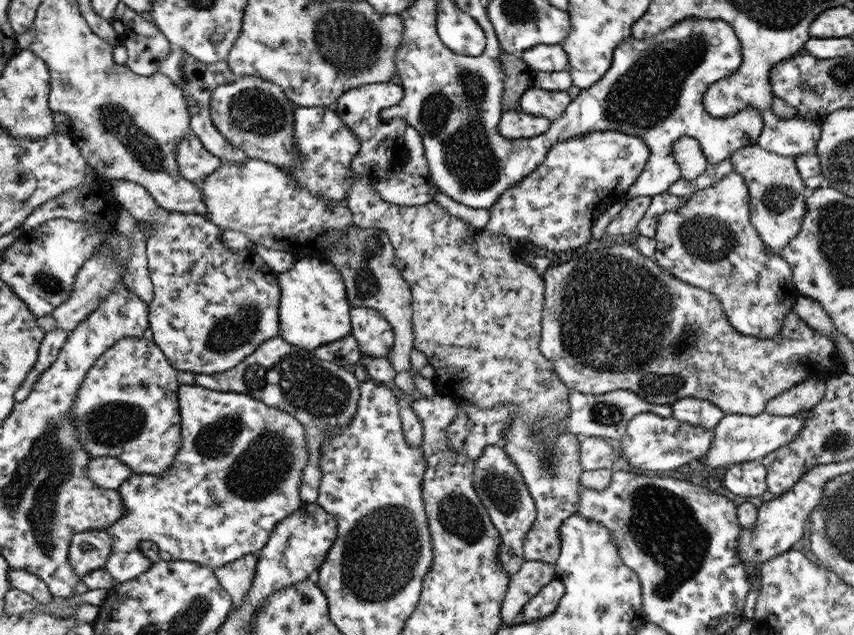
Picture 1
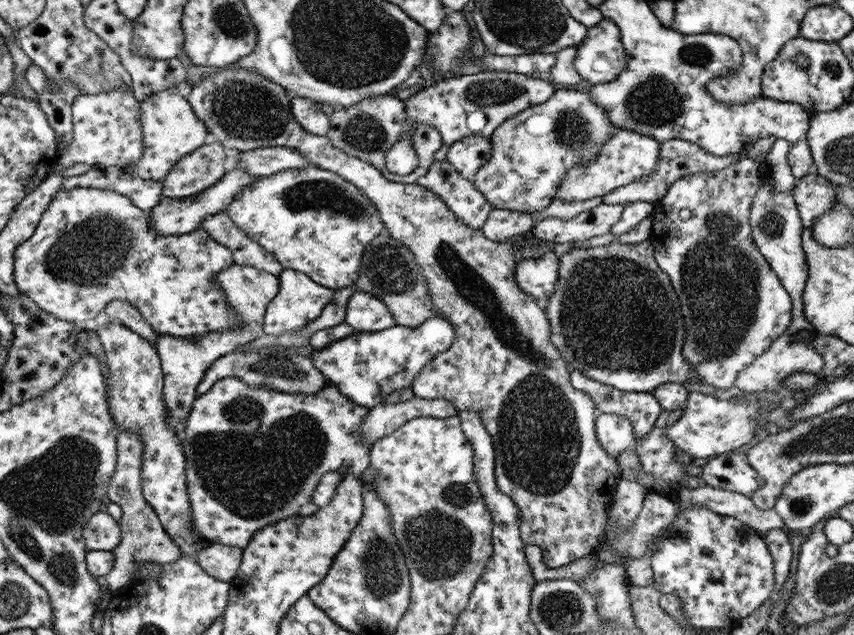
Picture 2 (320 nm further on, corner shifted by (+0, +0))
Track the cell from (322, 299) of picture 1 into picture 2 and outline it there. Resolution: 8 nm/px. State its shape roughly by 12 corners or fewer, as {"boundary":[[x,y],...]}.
{"boundary":[[283,269],[262,331],[278,335],[317,319],[335,291]]}

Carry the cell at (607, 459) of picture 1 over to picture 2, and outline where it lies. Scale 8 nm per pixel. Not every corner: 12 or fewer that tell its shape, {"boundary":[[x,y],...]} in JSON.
{"boundary":[[596,415],[597,437],[616,458],[633,446],[634,431],[625,417]]}

